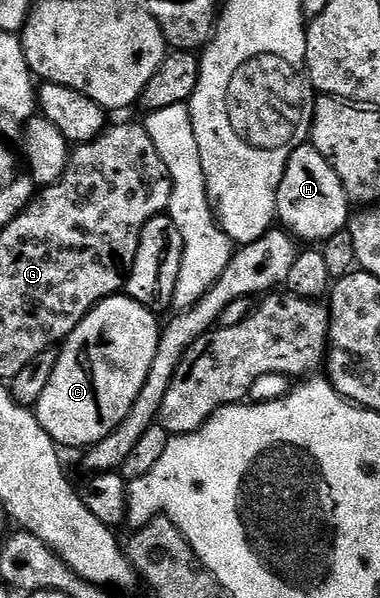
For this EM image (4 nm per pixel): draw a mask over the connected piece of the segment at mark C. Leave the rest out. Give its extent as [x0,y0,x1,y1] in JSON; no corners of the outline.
[36,294,160,449]

